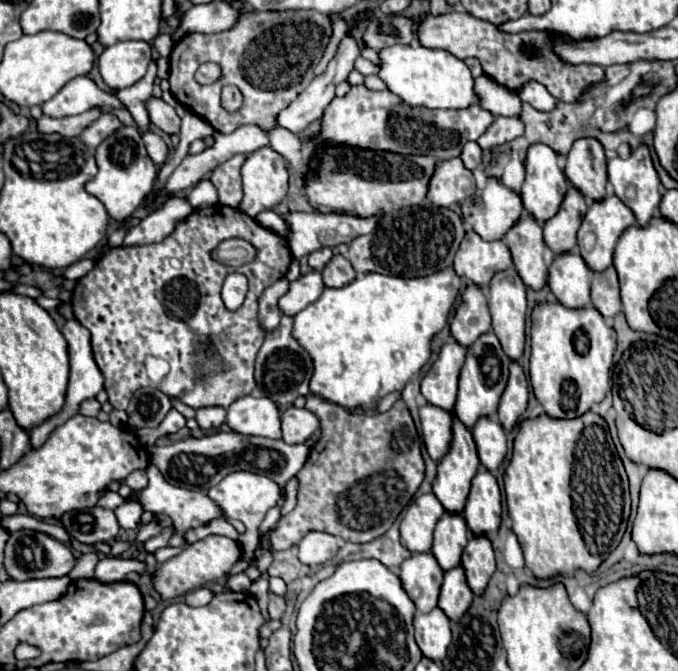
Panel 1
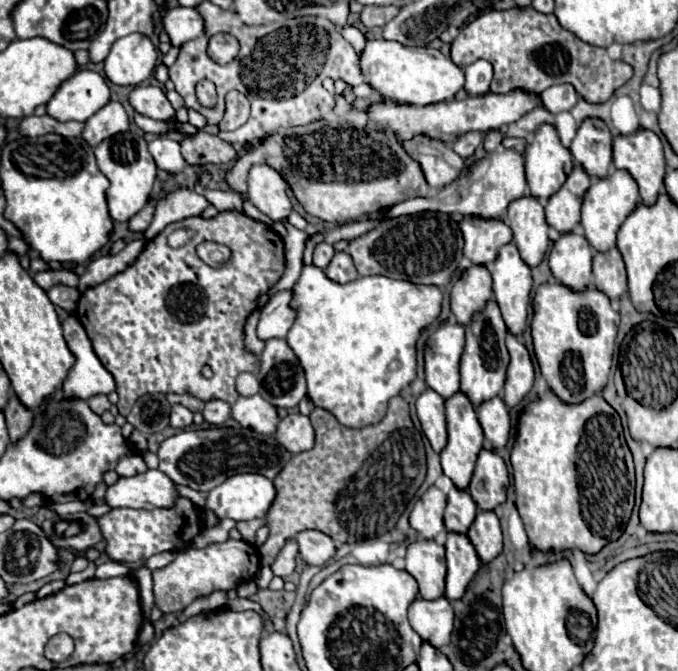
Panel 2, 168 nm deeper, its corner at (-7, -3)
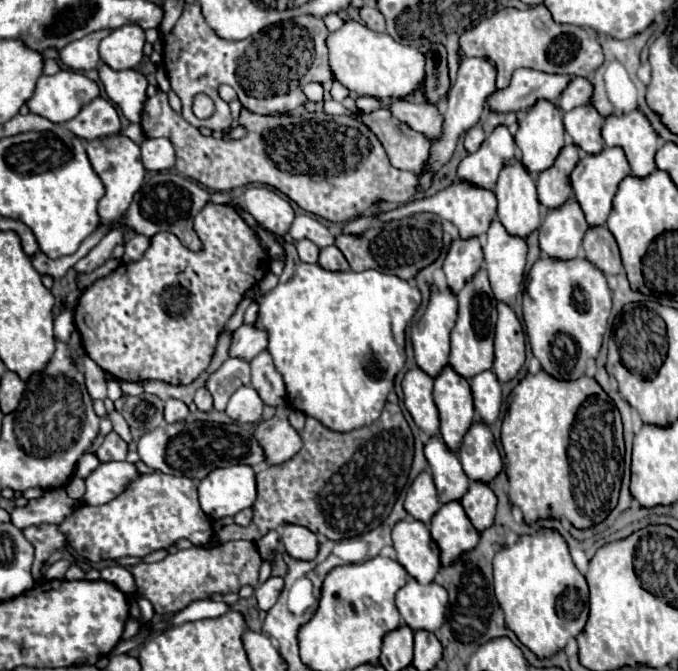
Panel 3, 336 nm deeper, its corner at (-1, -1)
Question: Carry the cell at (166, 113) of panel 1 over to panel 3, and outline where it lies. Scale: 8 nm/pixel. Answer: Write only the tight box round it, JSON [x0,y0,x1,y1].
[100,65,148,124]

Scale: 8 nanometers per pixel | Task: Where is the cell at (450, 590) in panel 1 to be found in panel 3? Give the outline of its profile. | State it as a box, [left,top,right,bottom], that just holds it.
[430,501,480,565]

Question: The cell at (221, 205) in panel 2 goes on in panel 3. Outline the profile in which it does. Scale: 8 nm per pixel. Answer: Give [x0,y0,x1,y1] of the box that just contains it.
[256,229,422,431]

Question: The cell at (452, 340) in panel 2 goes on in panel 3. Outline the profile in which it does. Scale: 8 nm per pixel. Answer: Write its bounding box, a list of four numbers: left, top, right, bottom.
[412,289,458,379]

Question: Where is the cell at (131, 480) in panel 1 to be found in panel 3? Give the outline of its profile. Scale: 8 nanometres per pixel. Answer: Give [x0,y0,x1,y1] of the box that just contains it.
[96,431,128,461]

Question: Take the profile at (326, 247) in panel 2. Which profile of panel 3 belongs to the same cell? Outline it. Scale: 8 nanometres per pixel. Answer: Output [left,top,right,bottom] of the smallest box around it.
[296,239,318,263]

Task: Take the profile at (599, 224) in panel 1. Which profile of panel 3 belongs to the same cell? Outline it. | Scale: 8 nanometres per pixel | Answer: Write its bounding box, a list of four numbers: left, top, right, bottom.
[570,147,630,227]

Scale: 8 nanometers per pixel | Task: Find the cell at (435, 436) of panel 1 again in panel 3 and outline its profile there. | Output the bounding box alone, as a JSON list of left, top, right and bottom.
[402,367,440,437]

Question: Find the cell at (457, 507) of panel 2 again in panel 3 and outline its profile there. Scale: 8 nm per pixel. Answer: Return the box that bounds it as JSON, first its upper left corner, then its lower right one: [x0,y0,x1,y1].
[424,437,470,503]

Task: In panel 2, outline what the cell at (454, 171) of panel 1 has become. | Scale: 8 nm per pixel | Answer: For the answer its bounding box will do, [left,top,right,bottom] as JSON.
[402,135,464,189]

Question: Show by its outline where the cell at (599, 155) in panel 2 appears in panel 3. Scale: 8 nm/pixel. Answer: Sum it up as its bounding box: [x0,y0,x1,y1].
[564,105,604,155]

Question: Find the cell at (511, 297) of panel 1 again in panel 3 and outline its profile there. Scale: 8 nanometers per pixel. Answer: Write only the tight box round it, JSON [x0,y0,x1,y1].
[482,219,526,305]

